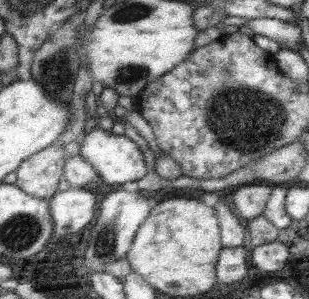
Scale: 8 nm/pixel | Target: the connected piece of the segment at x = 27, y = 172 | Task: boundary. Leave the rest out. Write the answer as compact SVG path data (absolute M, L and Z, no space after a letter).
M61 137L47 148L31 155L16 170L16 186L26 194L50 199L59 191L59 181L64 174L64 158Z

